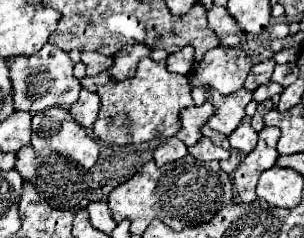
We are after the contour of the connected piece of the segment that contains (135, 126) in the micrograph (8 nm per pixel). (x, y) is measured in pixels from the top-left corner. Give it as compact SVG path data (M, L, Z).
M150 57L140 59L136 73L124 81L102 85L96 93L100 95L102 107L98 119L92 127L92 135L98 141L112 145L132 145L152 139L174 137L180 129L178 113L192 107L192 95L188 87L188 77L166 71L166 65L152 61Z

